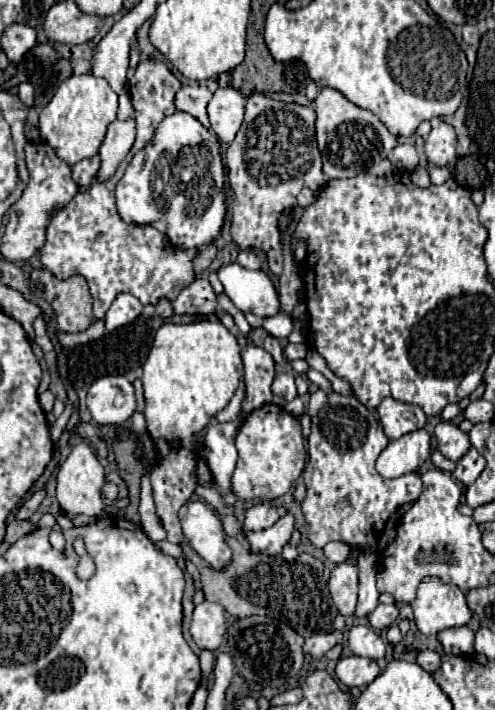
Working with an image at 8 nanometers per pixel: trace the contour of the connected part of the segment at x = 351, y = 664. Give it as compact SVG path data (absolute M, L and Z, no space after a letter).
M341 657L335 667L335 675L347 687L367 687L381 673L379 665L367 657Z

